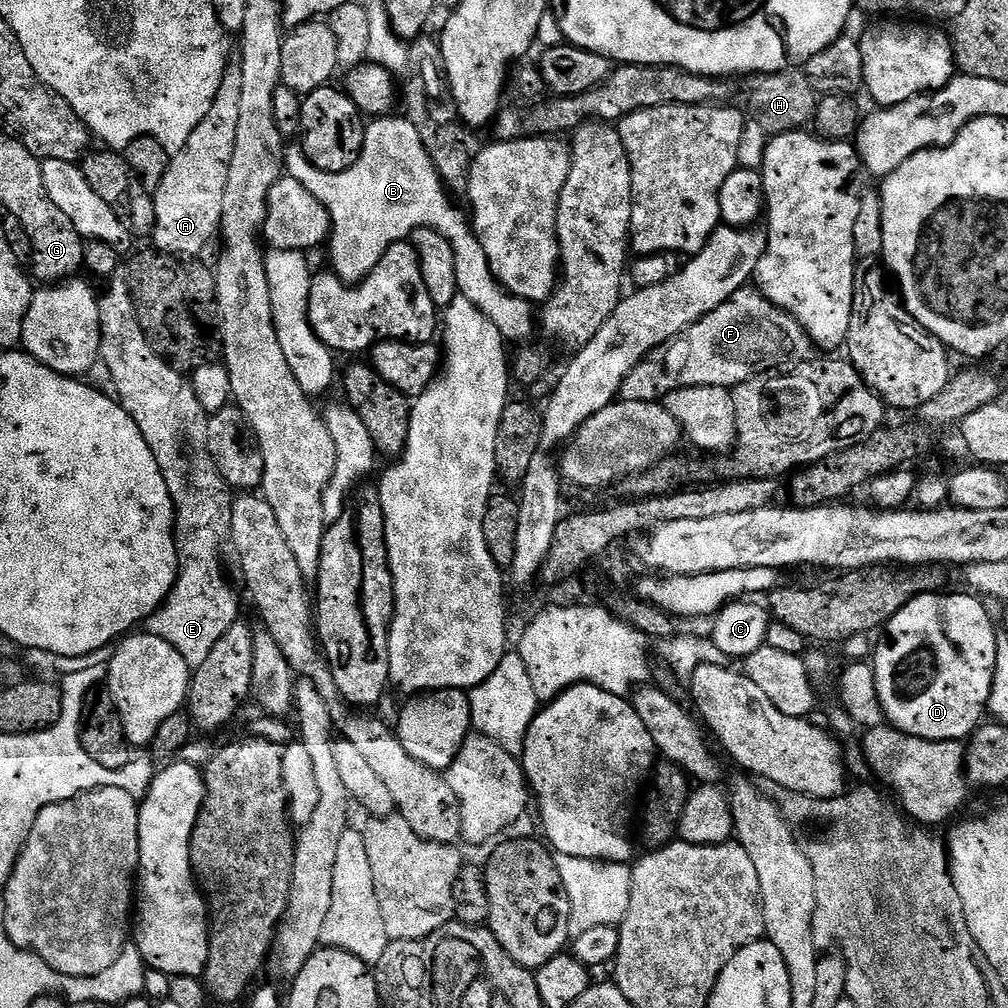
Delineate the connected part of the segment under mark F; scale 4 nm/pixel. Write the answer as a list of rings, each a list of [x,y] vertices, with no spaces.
[[[745,286],[727,298],[726,302],[722,302],[718,310],[706,314],[701,320],[690,325],[685,332],[679,332],[663,348],[655,348],[646,359],[638,362],[638,366],[634,366],[630,374],[626,374],[620,387],[619,399],[626,402],[660,402],[674,390],[694,386],[718,386],[731,390],[737,384],[764,372],[780,370],[788,365],[807,364],[813,356],[814,345],[804,327],[786,310],[767,300],[759,288]]]

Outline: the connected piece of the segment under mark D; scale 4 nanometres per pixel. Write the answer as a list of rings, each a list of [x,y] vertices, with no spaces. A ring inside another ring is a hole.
[[[925,594],[923,596],[915,596],[909,604],[902,606],[902,610],[898,610],[894,614],[894,618],[890,618],[888,623],[884,625],[882,629],[884,637],[877,644],[874,644],[876,660],[873,659],[871,661],[871,666],[878,682],[878,696],[882,702],[884,718],[891,727],[923,740],[958,740],[964,742],[980,727],[986,716],[988,699],[992,693],[992,683],[996,673],[996,634],[998,628],[997,625],[992,625],[992,616],[984,609],[985,601],[983,599],[977,598],[972,594],[967,594],[968,596],[944,595]]]

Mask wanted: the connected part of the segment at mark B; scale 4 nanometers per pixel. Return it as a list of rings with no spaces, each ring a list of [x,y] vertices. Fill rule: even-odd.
[[[393,114],[391,116],[381,116],[373,119],[371,123],[365,127],[364,130],[364,145],[360,151],[358,162],[354,162],[354,166],[350,166],[344,172],[323,172],[315,168],[299,147],[289,147],[286,152],[286,172],[287,175],[293,176],[298,182],[302,182],[302,186],[306,186],[306,190],[310,190],[310,194],[314,194],[314,198],[318,198],[318,202],[322,202],[322,206],[326,206],[326,210],[332,219],[332,234],[327,241],[326,249],[332,255],[332,264],[330,264],[331,271],[335,272],[345,284],[359,284],[361,280],[367,278],[374,270],[374,266],[378,266],[378,262],[382,258],[382,254],[386,254],[386,250],[391,244],[398,244],[407,241],[414,230],[419,228],[429,228],[438,234],[442,234],[442,238],[446,238],[446,242],[450,242],[450,250],[454,250],[454,266],[458,270],[458,290],[461,296],[470,298],[470,302],[474,302],[474,306],[478,306],[478,310],[482,310],[482,314],[486,314],[486,318],[490,318],[490,322],[494,322],[494,326],[498,326],[498,330],[503,334],[505,341],[512,342],[514,339],[524,340],[532,332],[532,308],[534,308],[533,301],[523,300],[512,293],[507,292],[502,285],[494,278],[494,274],[490,270],[490,262],[486,258],[486,252],[482,250],[480,240],[477,238],[475,231],[470,223],[469,217],[460,208],[455,208],[452,205],[453,197],[449,195],[444,187],[443,179],[437,169],[436,162],[426,150],[426,146],[422,146],[422,138],[418,134],[418,130],[414,130],[414,126],[403,115]]]

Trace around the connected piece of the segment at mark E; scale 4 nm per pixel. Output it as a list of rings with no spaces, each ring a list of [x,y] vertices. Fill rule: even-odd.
[[[117,274],[111,277],[109,284],[112,285],[108,293],[99,297],[100,360],[112,375],[115,399],[120,401],[130,418],[134,418],[138,430],[142,430],[142,438],[146,438],[166,478],[168,493],[176,508],[176,585],[163,604],[148,617],[146,632],[170,642],[170,646],[182,654],[189,669],[195,670],[206,662],[210,650],[218,646],[218,638],[222,638],[239,617],[236,615],[240,612],[240,604],[224,577],[224,564],[220,561],[224,544],[226,548],[232,535],[234,496],[207,451],[184,452],[184,436],[196,444],[205,443],[209,413],[202,410],[202,402],[198,402],[191,383],[180,377],[181,369],[152,349],[136,313],[130,280],[124,274]]]

